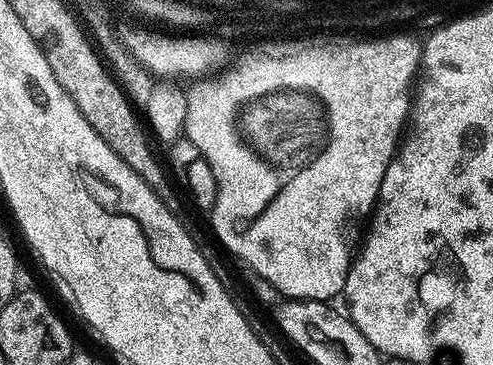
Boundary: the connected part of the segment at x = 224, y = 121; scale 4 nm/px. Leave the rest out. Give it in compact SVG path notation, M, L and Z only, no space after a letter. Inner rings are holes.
M394 40L387 41L385 44L363 44L362 47L341 48L337 50L327 50L310 52L309 55L302 56L295 60L281 60L279 58L272 58L272 60L254 60L251 64L242 64L239 68L236 66L231 67L228 71L225 71L220 77L212 78L203 82L198 82L194 89L189 89L186 92L187 98L187 120L185 124L184 136L185 139L191 140L196 146L196 150L200 150L200 154L208 162L208 166L212 166L212 174L216 178L216 202L214 207L209 209L208 216L210 216L210 224L214 227L214 232L218 235L217 243L221 245L223 249L227 248L234 256L239 256L247 265L245 266L249 271L259 275L260 278L267 279L278 290L283 297L293 298L295 300L321 300L323 302L333 301L333 296L341 297L343 295L346 286L346 275L350 269L350 262L352 259L352 253L356 248L356 241L360 236L360 228L358 232L358 223L365 221L367 217L371 215L375 202L378 201L378 191L380 190L380 182L384 178L384 170L388 170L390 160L394 156L395 151L400 143L400 137L403 135L404 129L408 124L408 117L410 115L410 106L412 103L412 84L410 88L410 79L415 79L416 73L420 68L420 61L422 58L422 44L416 41L408 40Z

